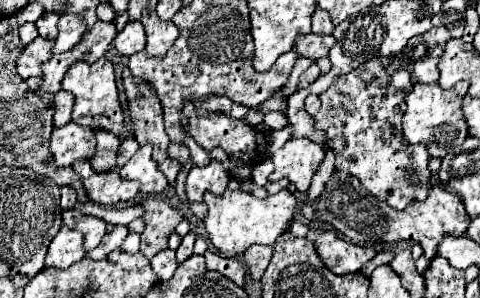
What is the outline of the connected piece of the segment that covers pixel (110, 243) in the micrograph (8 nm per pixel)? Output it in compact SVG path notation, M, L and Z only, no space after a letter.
M117 225L111 233L107 233L107 235L103 237L103 241L101 241L95 249L87 251L85 257L89 257L89 259L107 257L113 249L119 249L119 247L121 247L121 243L123 243L125 237L127 237L127 225Z

